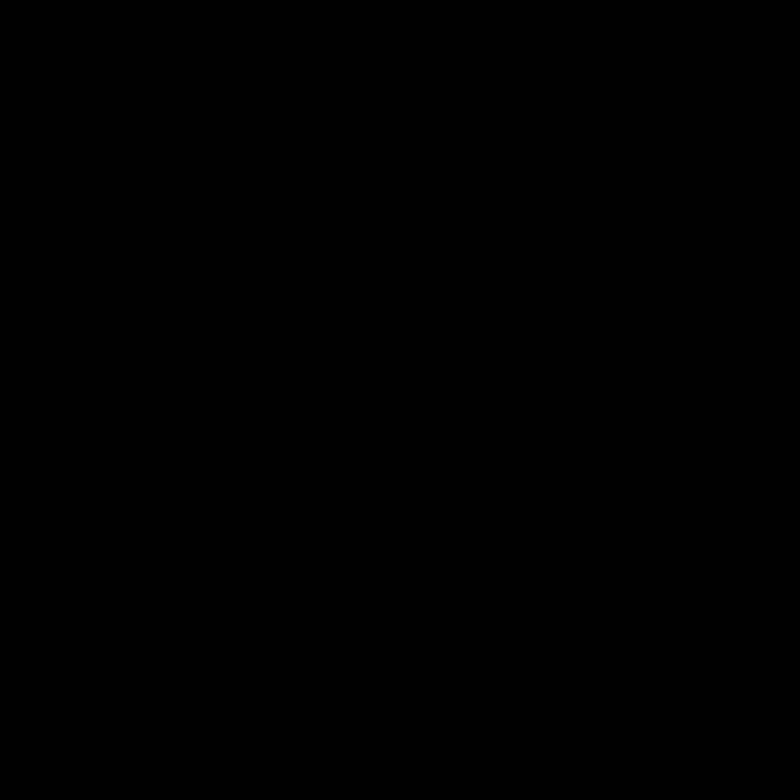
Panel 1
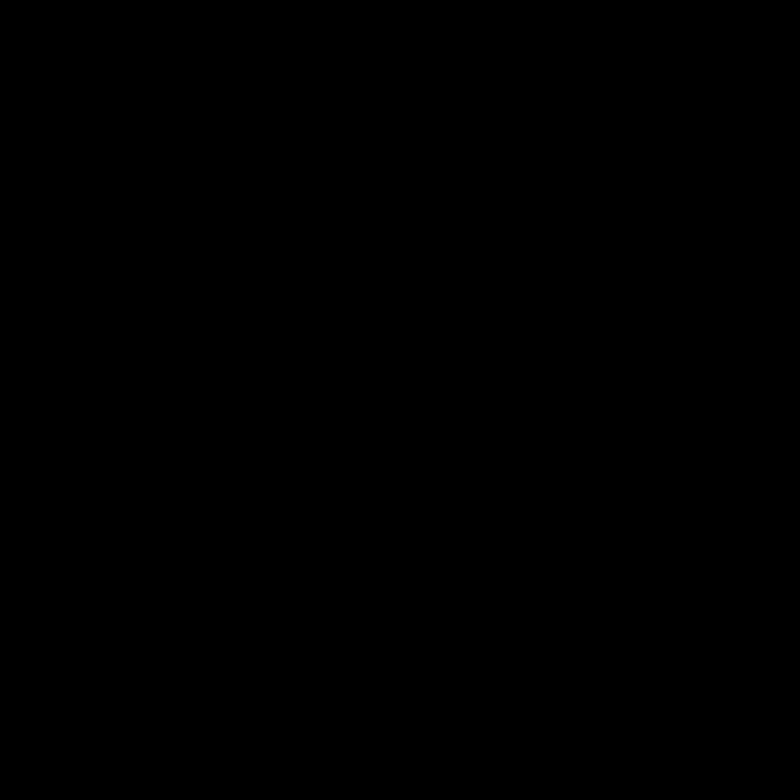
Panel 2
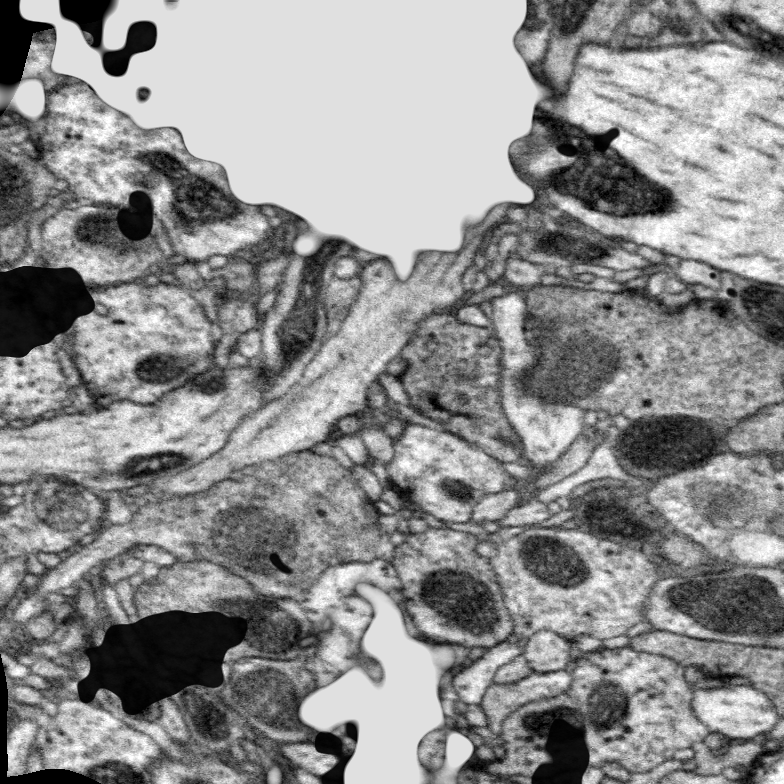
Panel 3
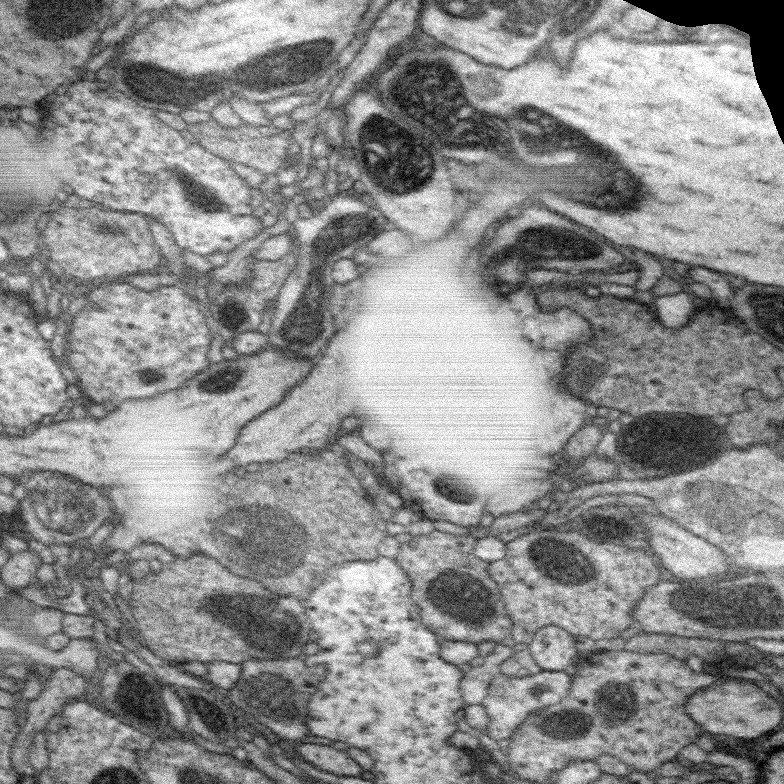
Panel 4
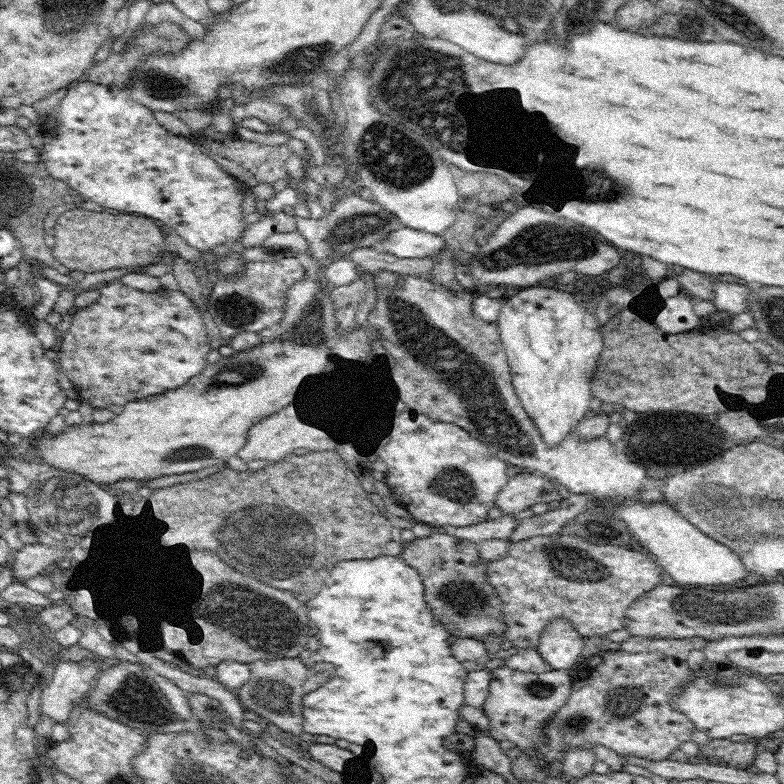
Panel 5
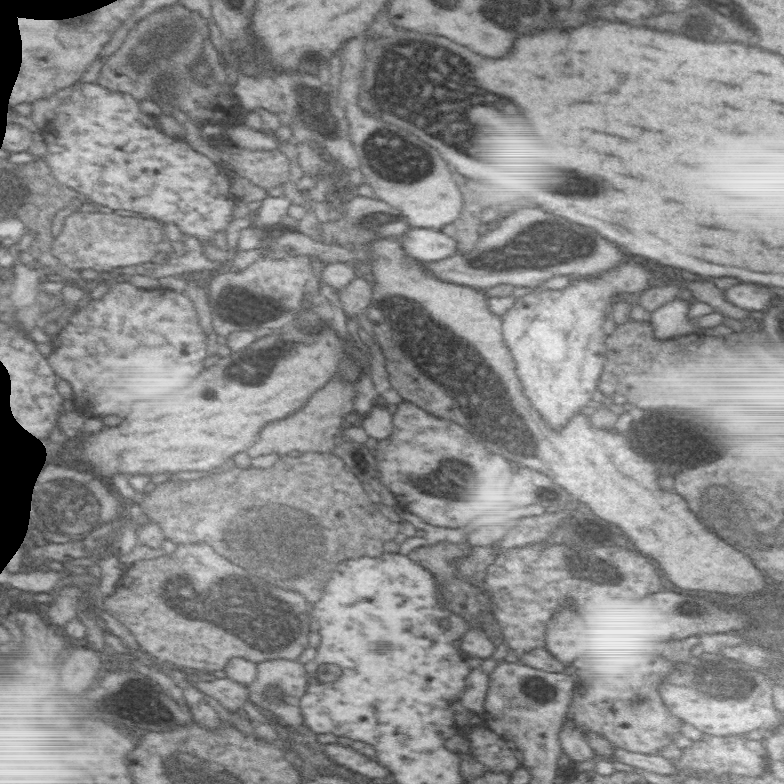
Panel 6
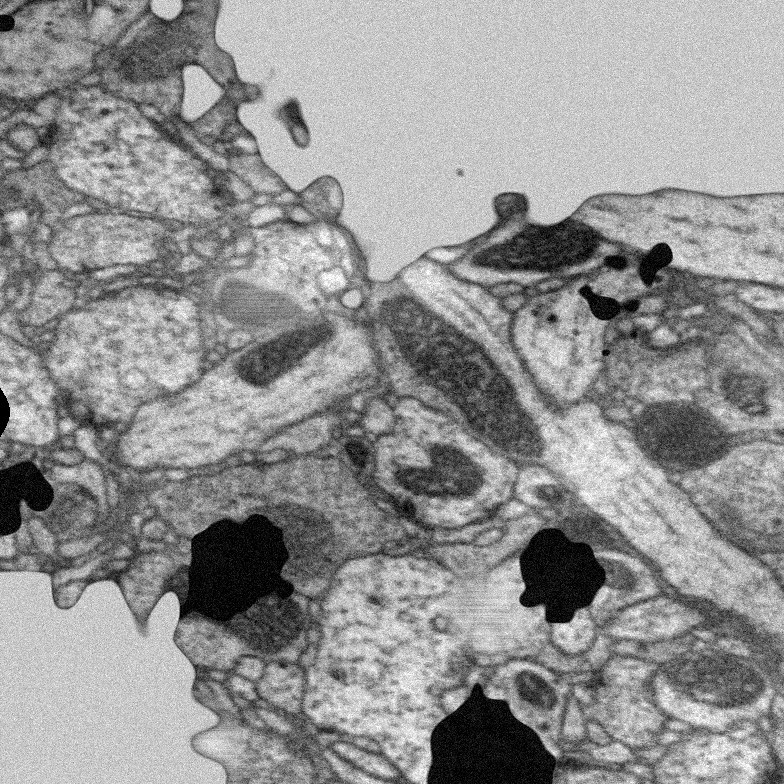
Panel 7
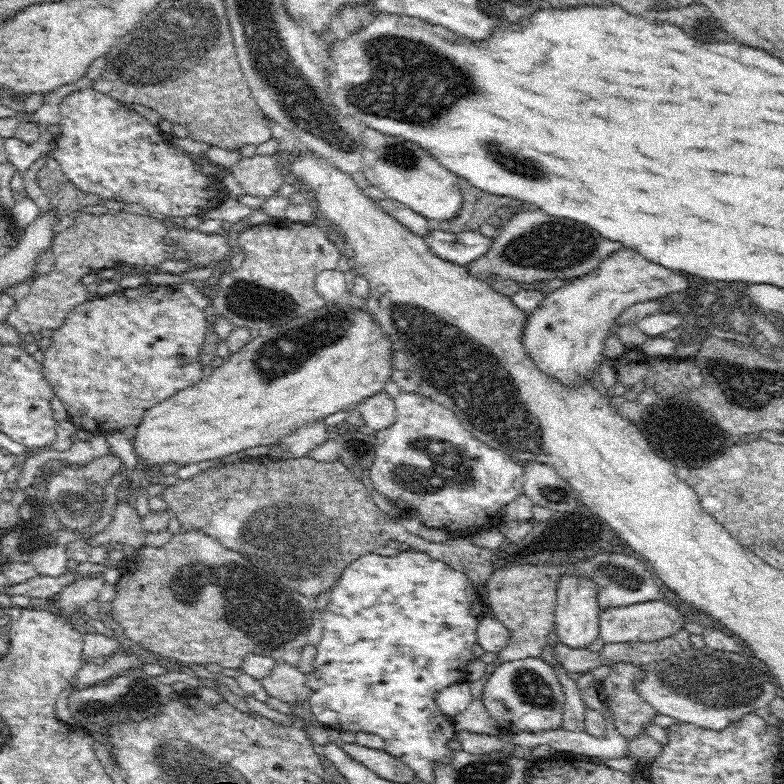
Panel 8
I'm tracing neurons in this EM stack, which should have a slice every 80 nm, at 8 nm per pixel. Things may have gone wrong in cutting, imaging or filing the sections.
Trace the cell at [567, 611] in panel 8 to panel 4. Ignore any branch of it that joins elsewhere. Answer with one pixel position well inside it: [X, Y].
[554, 649]

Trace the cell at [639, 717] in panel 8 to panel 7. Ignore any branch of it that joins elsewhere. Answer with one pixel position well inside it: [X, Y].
[624, 707]

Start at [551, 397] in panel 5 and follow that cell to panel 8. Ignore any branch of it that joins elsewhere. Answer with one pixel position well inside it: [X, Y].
[565, 337]

